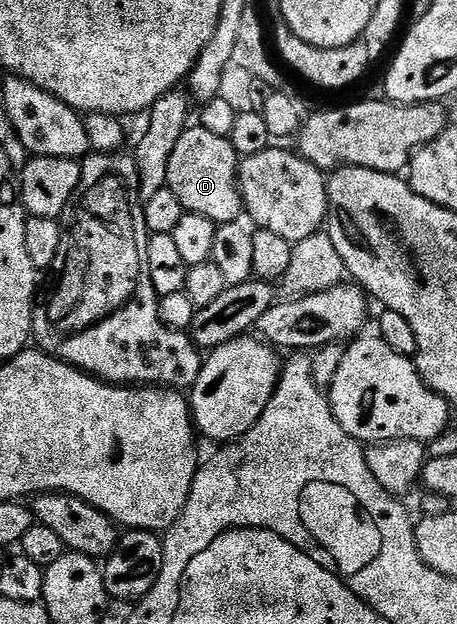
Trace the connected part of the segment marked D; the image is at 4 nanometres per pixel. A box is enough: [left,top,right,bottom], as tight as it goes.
[167,124,243,224]

